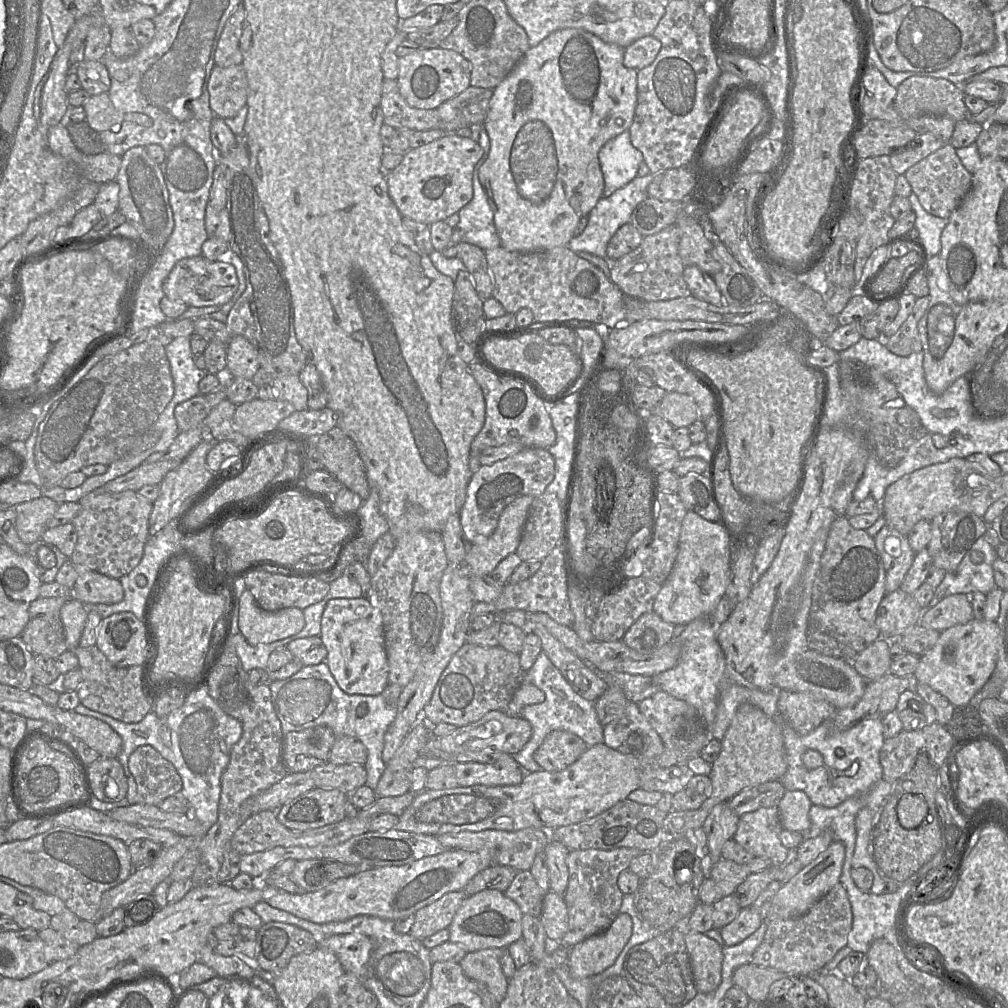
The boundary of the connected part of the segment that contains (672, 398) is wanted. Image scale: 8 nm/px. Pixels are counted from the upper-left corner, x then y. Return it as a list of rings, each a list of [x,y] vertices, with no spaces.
[[[667,392],[655,412],[664,417],[674,428],[689,427],[700,419],[694,398],[679,392]]]

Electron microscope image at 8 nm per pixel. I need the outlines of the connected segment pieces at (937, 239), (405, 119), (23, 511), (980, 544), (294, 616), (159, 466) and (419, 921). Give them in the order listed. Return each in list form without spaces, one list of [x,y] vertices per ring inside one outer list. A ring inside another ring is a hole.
[[[912,192],[908,199],[916,214],[915,228],[919,232],[921,246],[929,258],[939,255],[941,252],[941,235],[948,224],[948,219],[928,213],[915,193]]]
[[[384,78],[381,108],[384,123],[395,129],[430,130],[443,128],[437,108],[419,109],[409,106],[400,94],[396,79]]]
[[[48,497],[24,502],[15,506],[16,529],[20,540],[27,546],[41,539],[47,521],[55,514],[58,503]]]
[[[985,536],[980,537],[964,556],[958,568],[945,574],[941,584],[934,590],[934,597],[929,607],[953,594],[968,595],[973,592],[988,594],[996,587],[992,564],[997,558],[995,549]],[[974,551],[983,554],[983,562],[974,563],[971,560]]]
[[[245,590],[239,598],[239,630],[251,645],[272,643],[288,638],[299,633],[305,626],[303,610],[299,608],[286,608],[276,612],[268,612],[261,609],[252,593]]]
[[[169,459],[153,463],[143,463],[127,474],[120,476],[103,487],[109,492],[139,491],[146,485],[160,485],[164,477],[178,468],[183,460]]]
[[[464,891],[450,892],[422,907],[414,914],[415,921],[409,934],[422,941],[434,933],[448,928],[466,897],[468,896]]]

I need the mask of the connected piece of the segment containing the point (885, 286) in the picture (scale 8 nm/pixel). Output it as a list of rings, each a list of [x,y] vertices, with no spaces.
[[[914,251],[905,256],[891,258],[887,266],[872,283],[870,292],[875,299],[887,299],[896,295],[903,285],[904,276],[908,270],[920,262]]]

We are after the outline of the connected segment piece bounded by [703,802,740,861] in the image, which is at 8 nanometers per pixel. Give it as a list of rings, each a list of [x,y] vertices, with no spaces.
[[[727,802],[719,803],[712,809],[703,824],[712,861],[721,859],[722,846],[727,840],[733,839],[739,821],[740,816]]]

